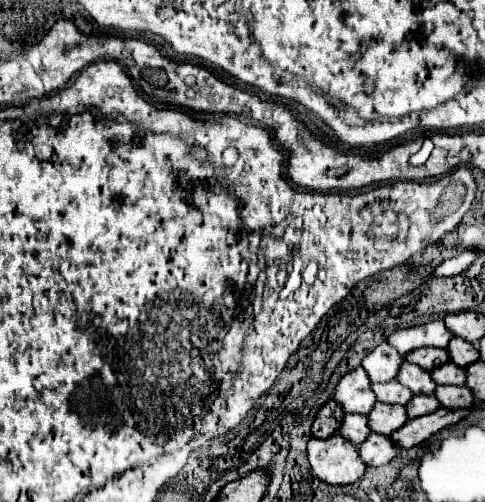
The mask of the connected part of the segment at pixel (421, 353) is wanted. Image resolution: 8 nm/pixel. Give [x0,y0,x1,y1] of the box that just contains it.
[405,348,449,372]

